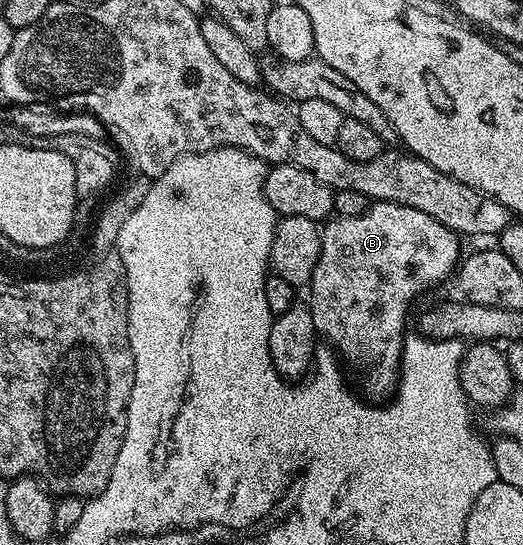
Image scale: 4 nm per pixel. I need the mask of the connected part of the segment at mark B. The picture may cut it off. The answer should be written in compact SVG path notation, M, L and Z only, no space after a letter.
M372 201L367 211L362 215L354 215L353 217L333 216L331 220L323 226L320 235L318 263L314 267L311 282L306 289L306 292L308 292L306 304L310 315L314 315L314 327L316 328L317 334L319 334L323 340L325 337L325 339L329 341L325 342L327 342L345 362L348 360L349 363L360 372L360 385L364 388L362 393L365 398L380 403L393 396L394 390L400 380L400 363L404 356L404 343L406 340L404 328L408 325L408 308L411 307L412 300L414 300L419 293L424 293L427 289L434 288L435 285L446 280L451 273L453 276L453 274L457 272L458 266L462 260L460 241L461 238L458 234L447 229L442 223L438 223L438 219L430 219L430 215L426 215L422 211L414 211L414 207L406 207L405 205L390 203L389 201Z

